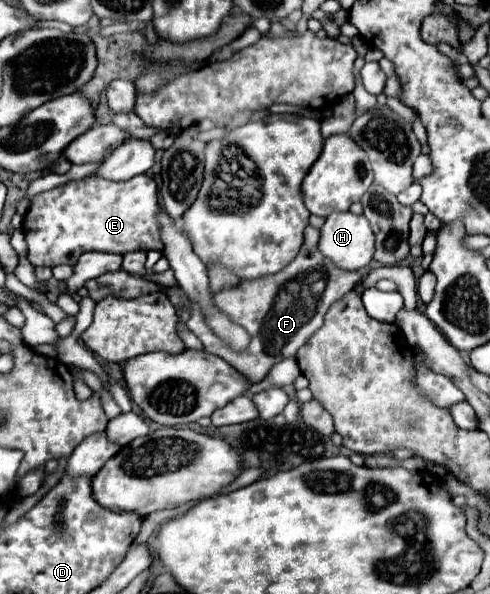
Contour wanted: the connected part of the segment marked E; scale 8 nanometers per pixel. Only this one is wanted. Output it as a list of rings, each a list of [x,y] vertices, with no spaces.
[[[136,175],[130,181],[106,181],[102,177],[86,177],[80,181],[66,183],[62,187],[56,187],[52,191],[44,191],[32,197],[30,209],[24,215],[24,235],[28,245],[28,261],[38,267],[56,267],[56,265],[74,265],[78,257],[86,251],[106,251],[106,253],[118,253],[118,251],[136,251],[136,249],[158,249],[162,251],[162,239],[158,225],[154,217],[158,215],[158,189],[154,179],[148,175]]]

